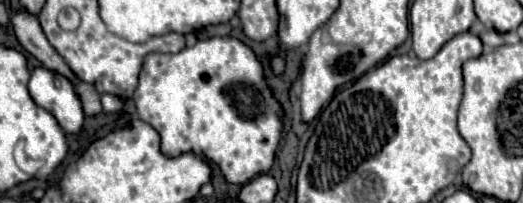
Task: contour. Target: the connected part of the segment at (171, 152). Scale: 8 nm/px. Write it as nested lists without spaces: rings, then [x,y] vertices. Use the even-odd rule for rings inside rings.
[[[215,36],[199,40],[195,46],[183,48],[177,54],[149,54],[145,58],[133,100],[139,120],[147,122],[159,132],[161,152],[165,156],[205,156],[211,164],[217,164],[219,172],[229,184],[239,186],[247,184],[257,174],[269,172],[273,166],[275,150],[283,132],[283,122],[279,118],[281,104],[267,86],[261,60],[247,44],[237,38]]]

